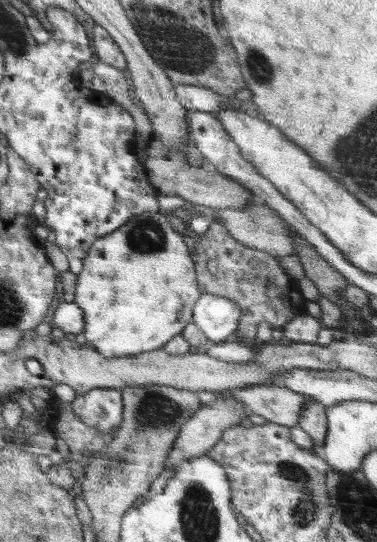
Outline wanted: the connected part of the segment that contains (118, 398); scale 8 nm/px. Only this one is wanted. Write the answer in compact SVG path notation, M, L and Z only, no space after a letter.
M98 388L90 393L77 395L72 411L87 425L108 436L120 429L125 422L125 396L123 390Z

